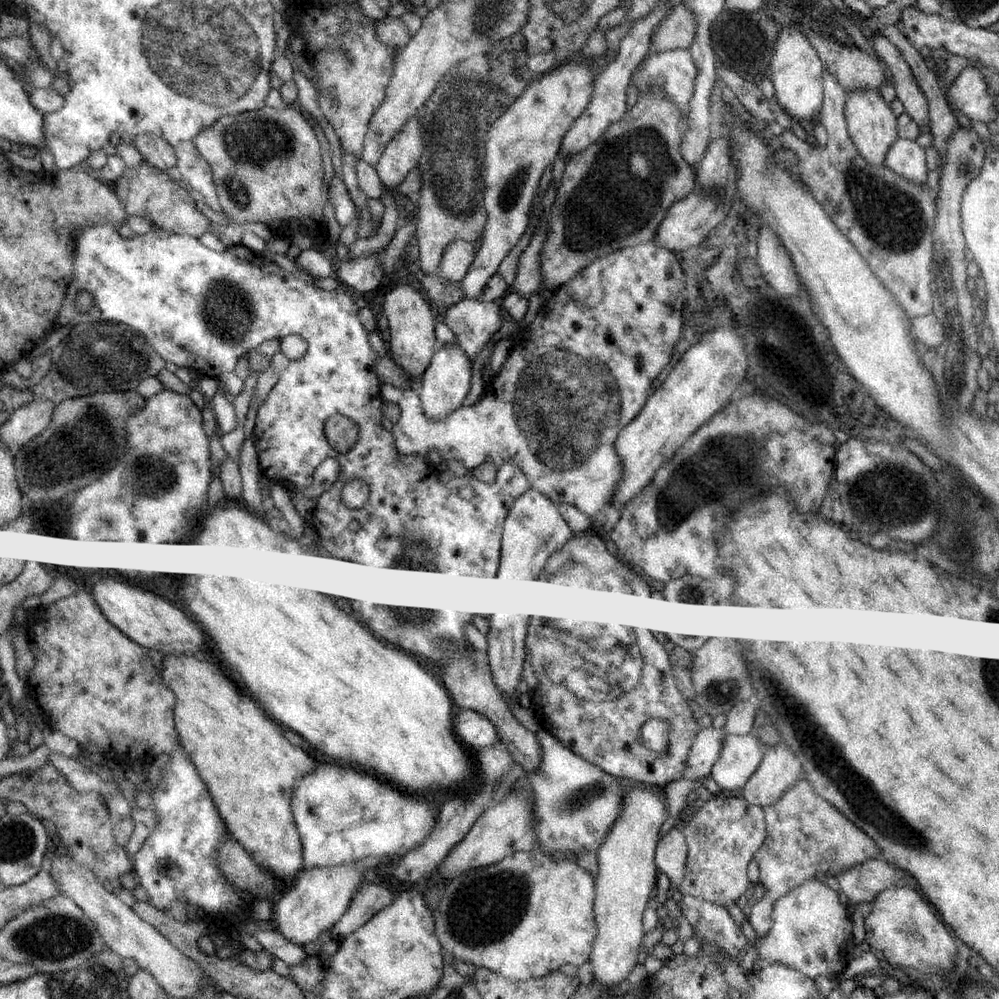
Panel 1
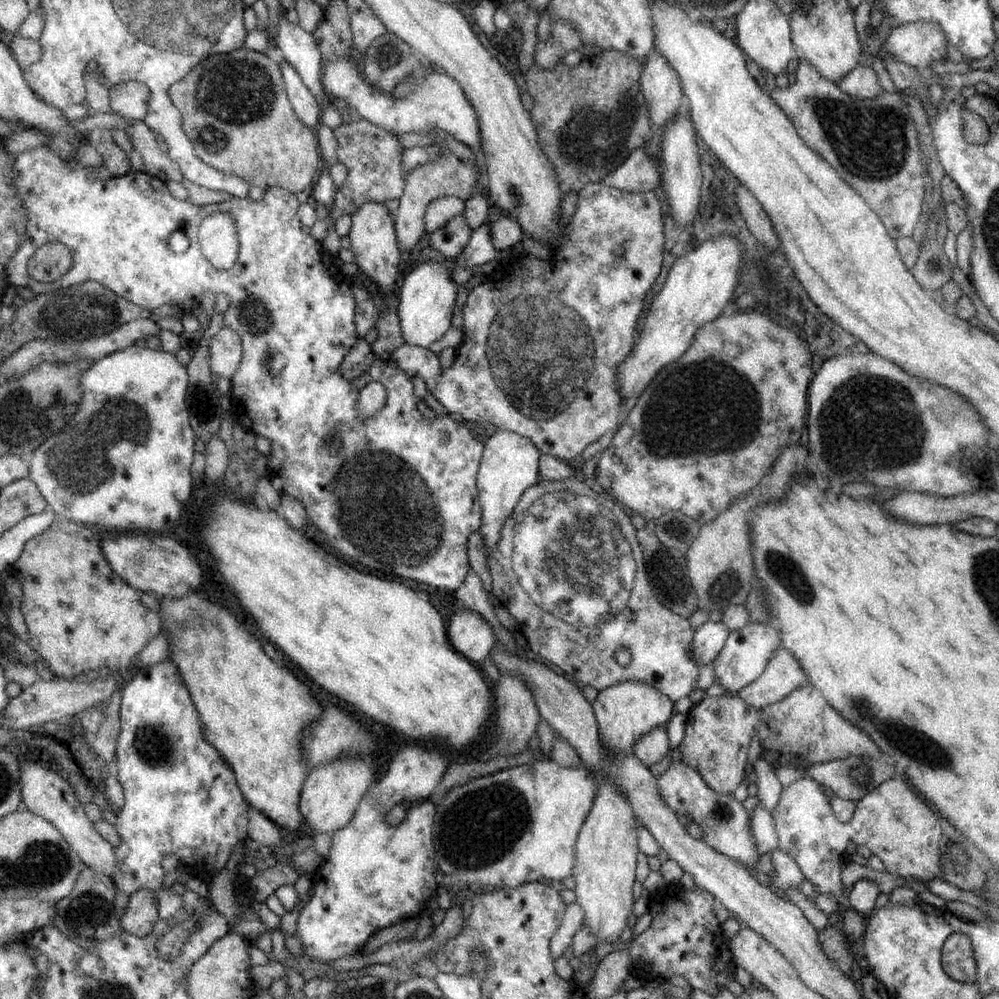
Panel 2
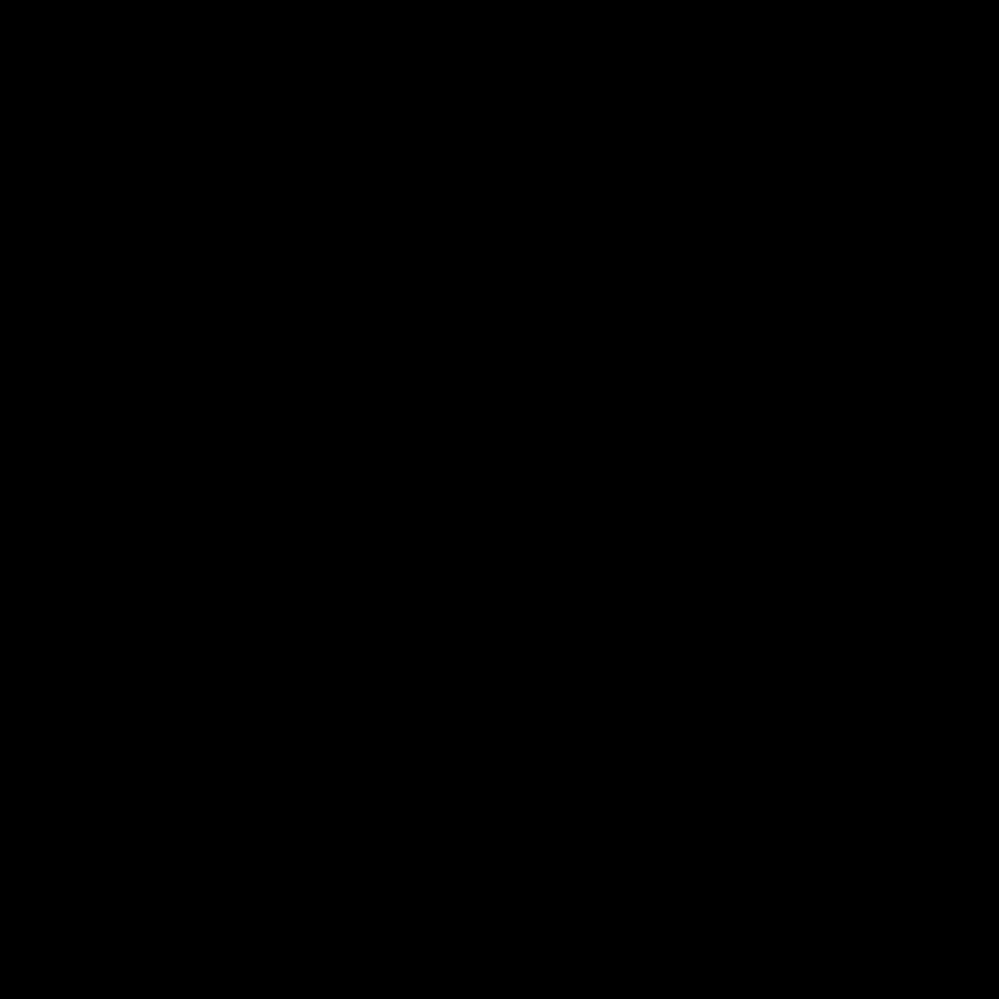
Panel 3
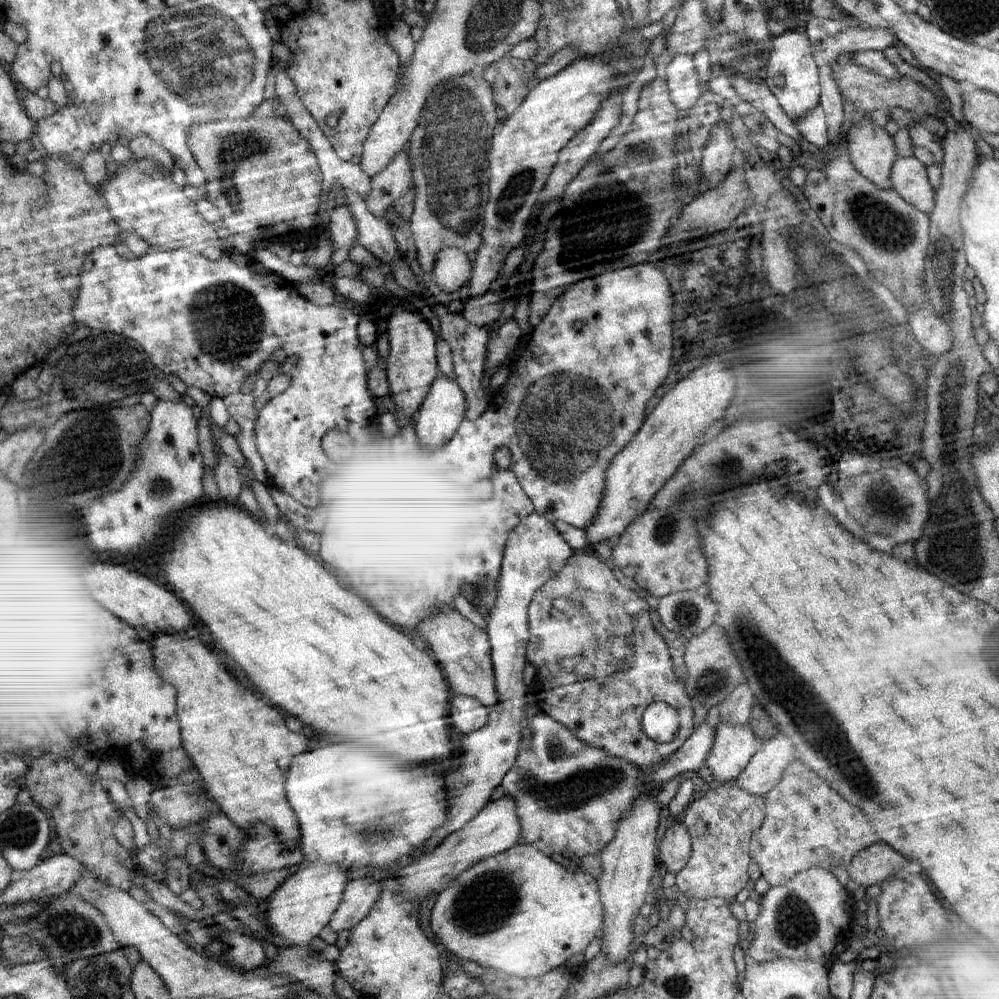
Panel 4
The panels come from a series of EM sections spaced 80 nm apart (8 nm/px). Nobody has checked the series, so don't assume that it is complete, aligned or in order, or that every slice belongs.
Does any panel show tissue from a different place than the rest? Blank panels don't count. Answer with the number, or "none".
none

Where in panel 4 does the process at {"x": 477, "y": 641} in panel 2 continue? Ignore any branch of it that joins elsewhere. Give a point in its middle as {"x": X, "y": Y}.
{"x": 468, "y": 715}

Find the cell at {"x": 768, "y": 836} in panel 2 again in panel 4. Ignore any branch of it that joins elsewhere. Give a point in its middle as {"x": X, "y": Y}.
{"x": 806, "y": 825}

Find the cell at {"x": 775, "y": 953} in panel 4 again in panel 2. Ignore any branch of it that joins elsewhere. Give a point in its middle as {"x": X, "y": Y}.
{"x": 904, "y": 834}

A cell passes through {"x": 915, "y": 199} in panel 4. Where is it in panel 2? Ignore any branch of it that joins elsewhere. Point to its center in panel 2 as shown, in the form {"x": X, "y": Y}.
{"x": 862, "y": 83}

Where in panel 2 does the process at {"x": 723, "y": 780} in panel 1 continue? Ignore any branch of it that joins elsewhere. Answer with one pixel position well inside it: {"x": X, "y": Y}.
{"x": 747, "y": 651}

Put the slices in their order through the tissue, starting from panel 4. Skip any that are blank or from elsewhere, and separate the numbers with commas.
4, 1, 2

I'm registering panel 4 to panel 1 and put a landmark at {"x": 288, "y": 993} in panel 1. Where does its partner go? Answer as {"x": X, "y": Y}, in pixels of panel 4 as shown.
{"x": 289, "y": 985}

